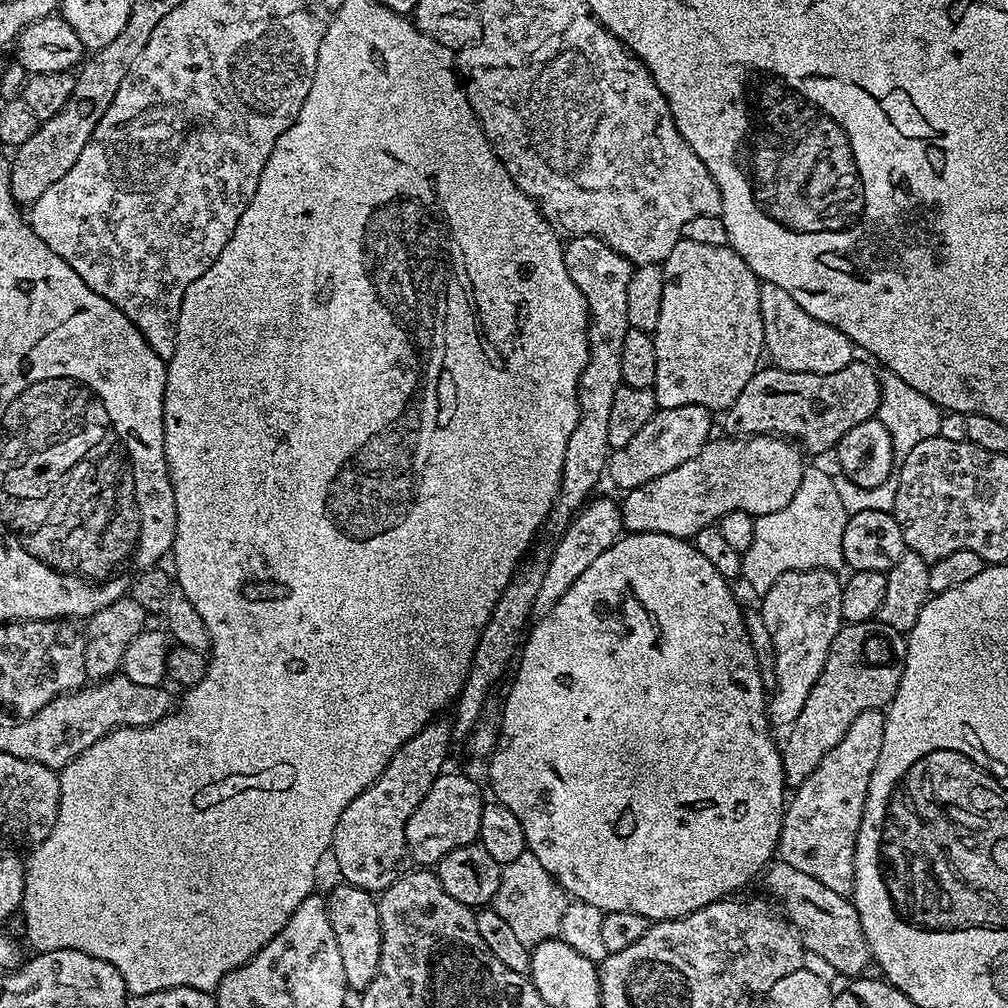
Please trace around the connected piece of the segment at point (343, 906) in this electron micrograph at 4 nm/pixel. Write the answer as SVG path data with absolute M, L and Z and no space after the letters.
M337 884L337 888L326 896L330 926L334 926L334 938L338 938L338 951L342 957L346 982L353 993L359 994L366 986L370 986L370 982L374 982L374 974L378 974L378 958L382 948L380 905L371 892L353 884Z

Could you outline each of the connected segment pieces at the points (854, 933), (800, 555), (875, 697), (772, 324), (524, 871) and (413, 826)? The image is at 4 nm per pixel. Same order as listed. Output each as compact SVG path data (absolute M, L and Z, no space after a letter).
M783 862L769 864L763 873L763 880L769 894L780 900L784 907L783 915L799 930L800 941L811 955L813 952L834 971L848 976L844 978L856 978L863 973L860 971L870 964L870 953L858 910L849 897L834 894L834 890L822 886L818 878L810 878L810 874L802 874L802 870L794 870L794 866Z
M809 467L805 471L802 482L798 482L798 491L795 492L794 498L790 498L790 502L786 502L782 510L756 517L754 542L750 542L750 550L742 553L744 561L740 575L743 583L748 583L757 594L768 592L770 586L774 586L776 579L787 572L824 568L828 572L839 573L845 567L842 554L842 530L846 530L849 515L842 506L841 499L838 498L833 477L832 472L823 472L820 468Z
M878 618L858 622L845 623L830 646L830 654L826 658L826 666L822 666L822 674L818 674L818 682L814 682L814 690L806 697L806 706L802 706L802 714L787 729L784 744L780 748L780 757L784 767L784 782L789 789L795 790L806 782L814 770L818 770L818 762L842 742L846 730L850 730L850 722L858 718L866 710L883 709L891 704L894 694L900 689L908 641L905 633L894 630L894 626L886 626Z
M761 283L760 313L764 331L766 356L775 367L798 374L834 374L852 363L854 345L842 330L826 322L818 322L782 290L782 286Z
M526 850L514 858L514 862L501 867L498 894L493 898L491 907L502 914L504 921L514 929L516 937L532 950L537 944L559 937L562 914L566 914L569 903L570 897L564 887L553 880L546 866L542 866L532 852Z
M451 770L441 772L439 778L434 782L434 786L430 786L426 798L422 798L422 802L418 802L418 810L414 810L414 814L410 814L410 818L406 822L409 857L420 863L417 865L434 866L439 860L446 858L446 854L450 854L450 850L458 850L458 846L477 843L485 803L486 797L480 793L479 786L470 777L463 776L460 772L451 772Z

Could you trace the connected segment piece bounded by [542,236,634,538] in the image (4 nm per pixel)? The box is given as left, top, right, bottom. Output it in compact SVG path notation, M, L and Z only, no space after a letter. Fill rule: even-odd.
M574 236L564 244L566 271L574 286L582 290L588 307L588 361L582 378L578 378L578 426L566 442L566 458L562 462L560 489L556 505L544 519L543 535L558 538L570 526L578 509L593 495L592 492L605 475L610 449L610 406L614 394L622 387L622 342L628 333L626 318L626 290L630 286L633 265L625 256L606 246L593 236ZM592 492L592 493L591 493Z

